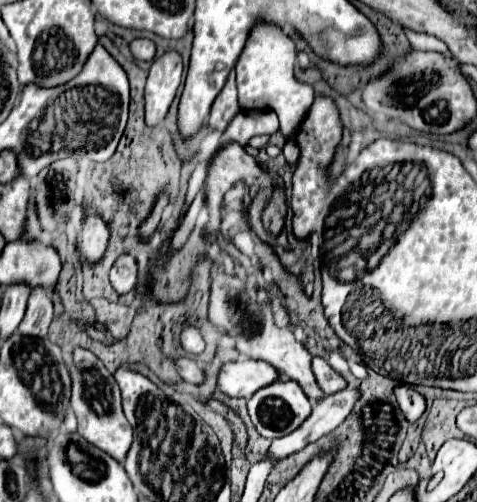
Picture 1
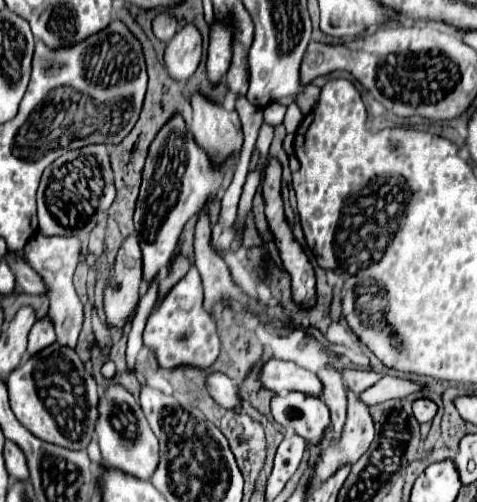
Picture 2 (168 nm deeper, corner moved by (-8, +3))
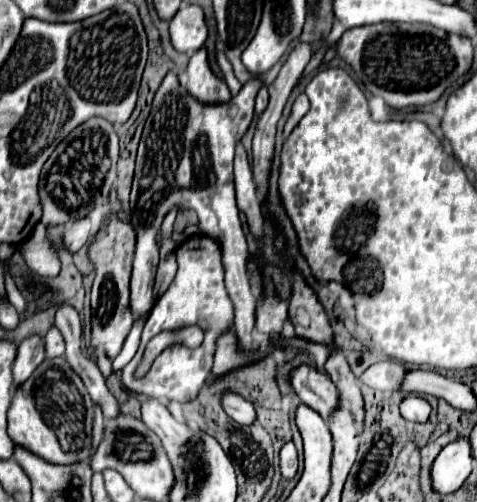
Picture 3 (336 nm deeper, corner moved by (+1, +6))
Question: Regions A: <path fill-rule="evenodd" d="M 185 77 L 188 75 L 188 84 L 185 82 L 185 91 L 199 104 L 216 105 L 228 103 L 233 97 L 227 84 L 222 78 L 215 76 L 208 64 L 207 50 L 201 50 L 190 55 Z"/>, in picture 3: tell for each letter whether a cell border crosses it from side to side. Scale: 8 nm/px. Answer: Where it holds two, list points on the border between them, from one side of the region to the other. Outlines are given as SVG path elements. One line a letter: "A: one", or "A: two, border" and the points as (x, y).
A: one

